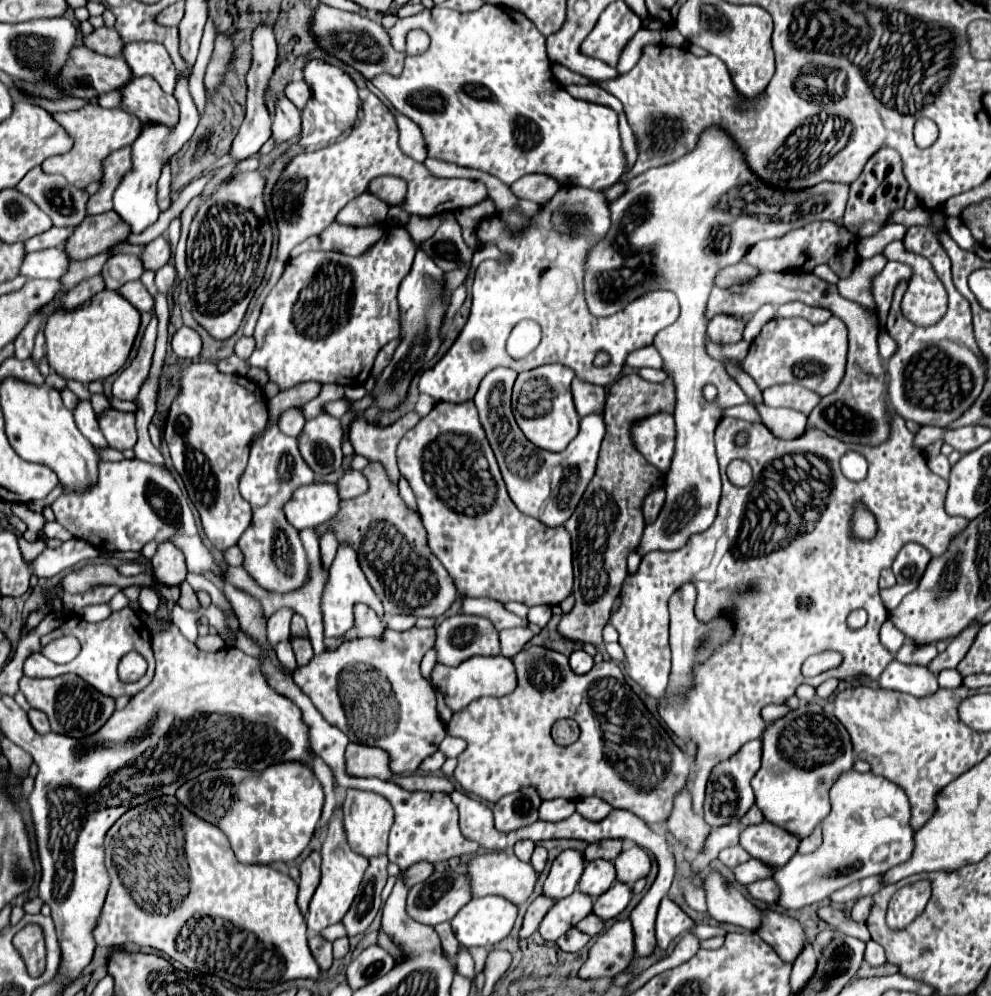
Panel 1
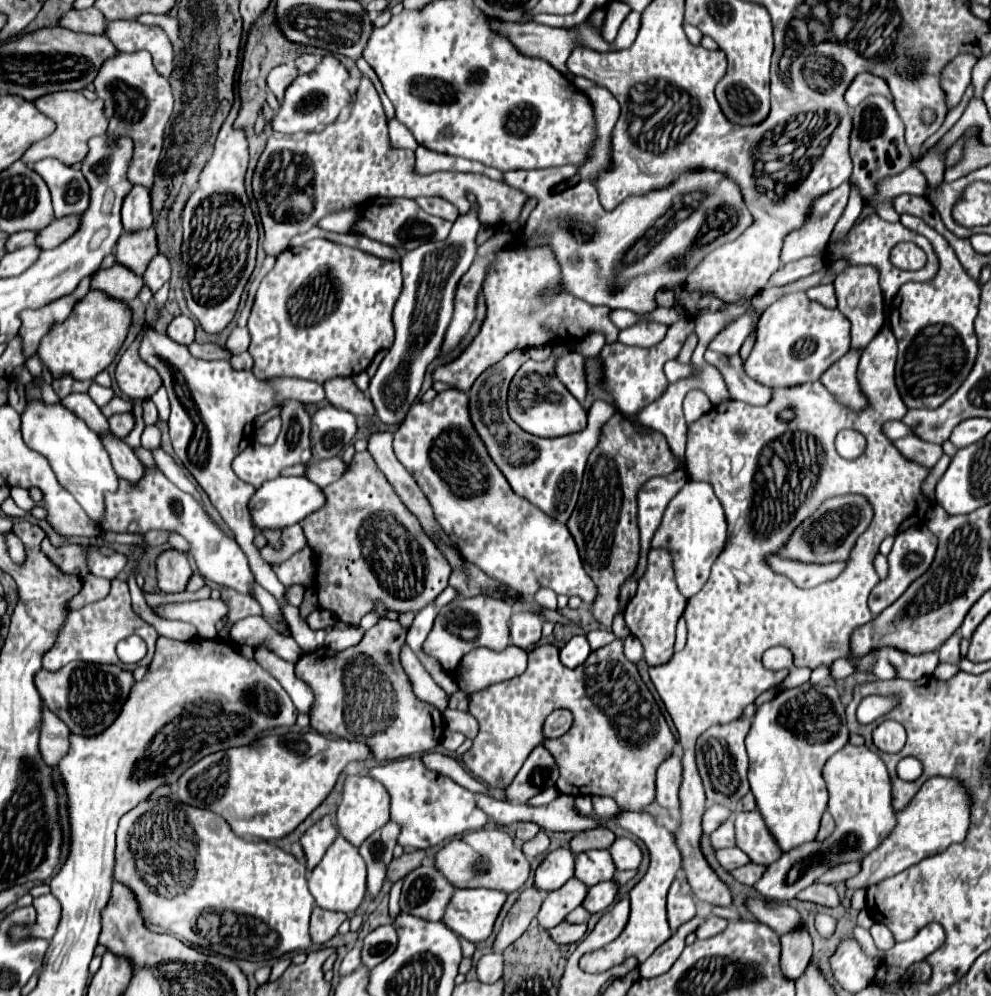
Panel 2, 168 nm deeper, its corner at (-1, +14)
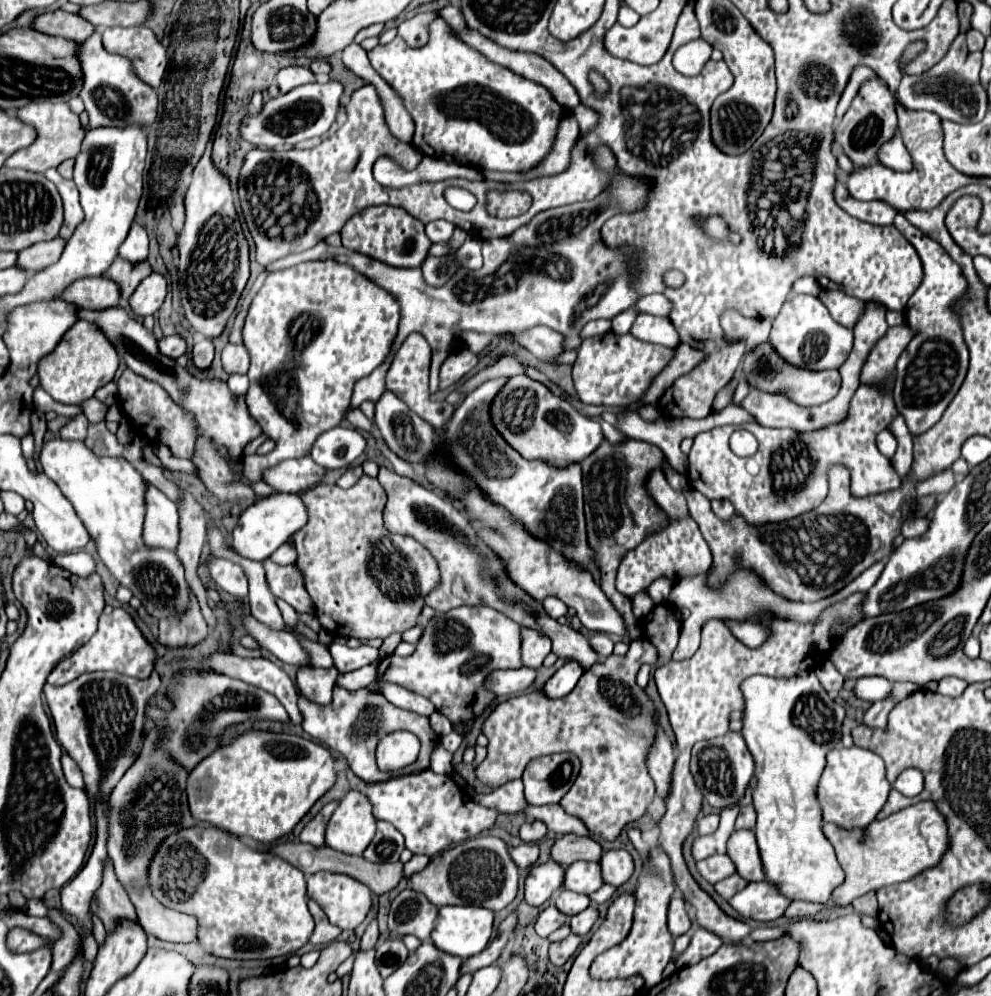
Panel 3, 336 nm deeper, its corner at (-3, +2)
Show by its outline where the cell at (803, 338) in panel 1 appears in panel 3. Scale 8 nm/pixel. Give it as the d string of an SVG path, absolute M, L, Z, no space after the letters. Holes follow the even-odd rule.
M795 295L785 301L781 313L773 321L769 335L771 345L791 365L807 369L839 369L853 349L853 329L839 325L827 307L813 295Z

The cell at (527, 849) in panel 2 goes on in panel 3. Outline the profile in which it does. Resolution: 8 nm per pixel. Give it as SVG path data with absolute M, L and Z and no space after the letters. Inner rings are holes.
M523 843L523 845L513 847L509 855L511 855L511 859L515 861L515 865L517 865L519 869L527 869L527 867L531 867L531 865L537 861L539 849L537 849L535 843Z

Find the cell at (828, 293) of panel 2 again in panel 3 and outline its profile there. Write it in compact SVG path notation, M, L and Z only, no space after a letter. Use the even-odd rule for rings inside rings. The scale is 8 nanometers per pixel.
M823 289L821 295L819 295L821 303L829 309L831 317L845 325L845 327L855 327L857 321L861 319L861 315L865 313L865 307L867 303L863 303L861 299L857 297L851 297L843 291L829 291L829 289Z

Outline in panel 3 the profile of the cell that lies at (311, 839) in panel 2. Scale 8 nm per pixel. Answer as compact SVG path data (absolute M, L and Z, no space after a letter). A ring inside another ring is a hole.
M337 801L323 805L321 811L303 827L299 839L305 843L311 843L311 845L325 845L325 825L327 825L329 817L333 815L335 807L337 807Z

